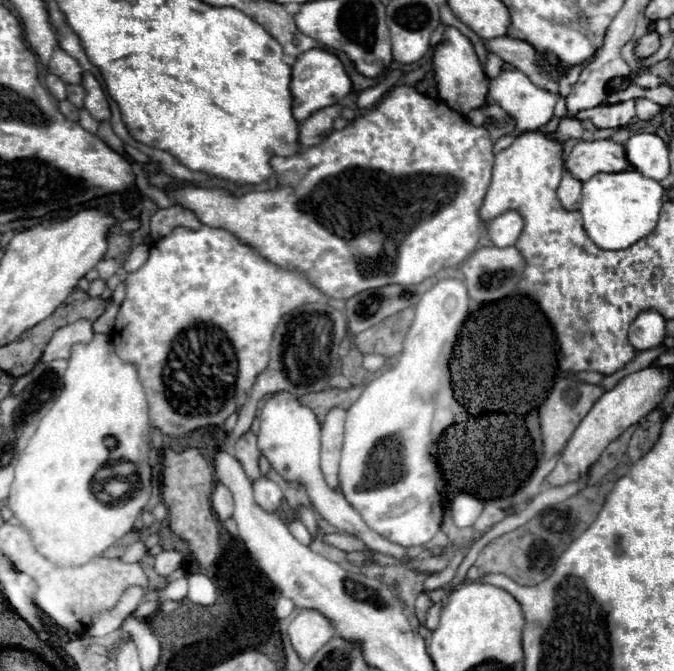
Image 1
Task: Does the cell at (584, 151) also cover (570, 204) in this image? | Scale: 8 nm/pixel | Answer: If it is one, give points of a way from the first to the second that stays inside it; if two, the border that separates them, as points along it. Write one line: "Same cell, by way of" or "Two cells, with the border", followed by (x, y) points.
Two cells, with the border (565, 170), (571, 172), (573, 176), (577, 177), (577, 180), (581, 180), (581, 182), (584, 183)

